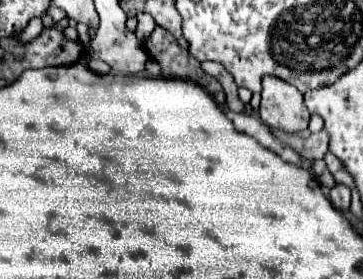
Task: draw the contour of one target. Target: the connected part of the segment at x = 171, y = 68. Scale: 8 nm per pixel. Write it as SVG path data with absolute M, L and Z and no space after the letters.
M157 26L151 32L151 36L145 40L147 42L143 42L143 46L145 46L149 58L161 66L161 74L165 78L193 80L199 86L203 86L203 90L207 90L219 106L225 104L225 92L219 86L219 82L215 78L211 78L209 74L205 74L201 70L201 64L189 54L189 50L181 48L177 44L177 40L165 28Z

